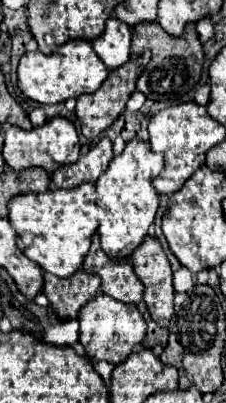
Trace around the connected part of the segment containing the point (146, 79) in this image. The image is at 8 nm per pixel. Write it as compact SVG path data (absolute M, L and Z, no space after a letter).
M156 21L134 25L132 27L132 53L142 55L146 49L152 51L152 59L148 61L146 69L142 71L142 75L136 83L136 89L142 91L148 99L180 101L182 95L186 95L194 87L194 83L200 81L204 51L202 51L202 43L198 39L198 33L194 29L194 23L188 23L180 37L168 35Z

